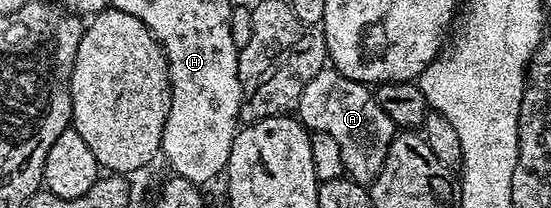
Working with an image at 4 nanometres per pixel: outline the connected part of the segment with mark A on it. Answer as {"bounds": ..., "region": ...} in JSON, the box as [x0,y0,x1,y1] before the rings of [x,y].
{"bounds":[295,65,395,185],"region":[[[327,65],[303,89],[295,108],[296,118],[310,132],[331,133],[339,141],[341,155],[345,159],[344,174],[362,185],[372,185],[383,169],[383,161],[395,134],[395,125],[378,105],[374,92],[364,83],[343,77]]]}

